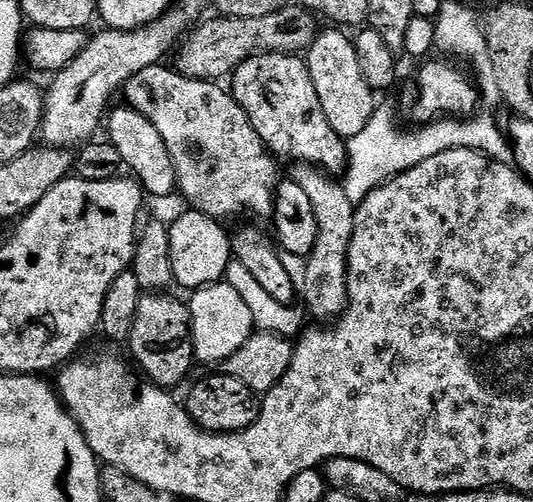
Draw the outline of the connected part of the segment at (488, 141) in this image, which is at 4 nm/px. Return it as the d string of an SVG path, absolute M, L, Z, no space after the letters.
M384 103L377 104L370 123L366 123L366 127L358 131L358 135L347 138L348 167L342 174L344 190L349 195L369 193L382 187L393 177L410 171L410 167L418 167L418 163L426 163L426 159L434 159L434 155L442 155L442 151L472 149L504 165L513 164L509 138L505 130L504 133L500 130L500 125L492 113L480 111L467 119L437 119L412 128L416 129L400 129L399 123L396 122L395 111Z

